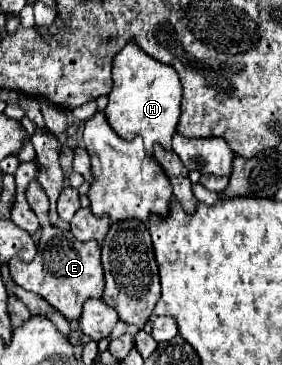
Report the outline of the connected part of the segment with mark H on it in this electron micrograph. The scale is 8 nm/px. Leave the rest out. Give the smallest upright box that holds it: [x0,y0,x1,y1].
[105,43,181,155]

